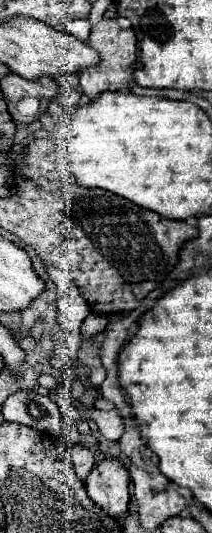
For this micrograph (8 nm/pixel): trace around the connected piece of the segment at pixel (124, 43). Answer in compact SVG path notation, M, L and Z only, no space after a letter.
M103 16L91 28L87 44L93 50L97 50L99 62L95 66L83 68L79 72L79 80L81 80L83 92L91 100L95 100L97 94L101 94L105 90L129 90L129 86L131 86L131 68L135 64L135 48L137 48L137 38L135 38L135 32L133 32L129 20L120 16L113 16L113 18Z

